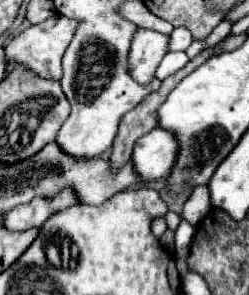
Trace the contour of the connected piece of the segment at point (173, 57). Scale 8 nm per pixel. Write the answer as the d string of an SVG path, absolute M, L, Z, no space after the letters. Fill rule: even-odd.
M167 52L167 54L163 56L163 60L161 60L155 76L157 76L159 80L165 80L167 76L175 74L177 70L181 70L187 62L189 62L189 58L187 58L185 52Z

